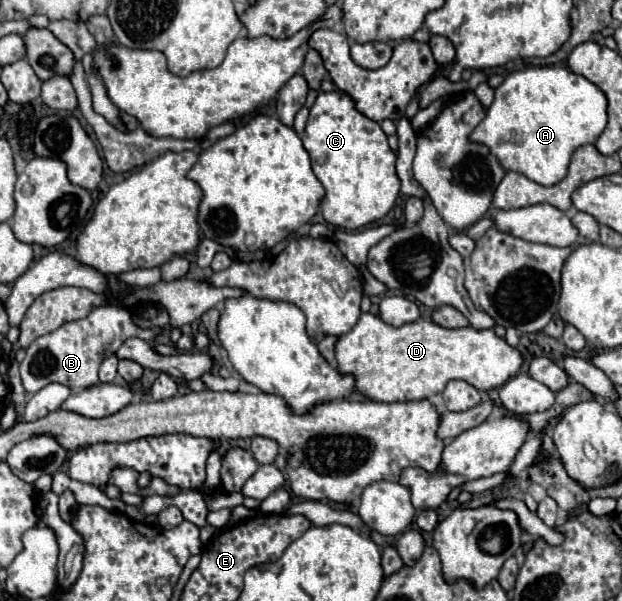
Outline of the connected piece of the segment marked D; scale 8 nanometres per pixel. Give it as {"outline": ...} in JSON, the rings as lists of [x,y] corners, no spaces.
{"outline":[[[363,312],[351,332],[337,336],[335,360],[337,360],[337,370],[341,374],[351,374],[355,378],[355,390],[375,402],[423,400],[443,392],[447,382],[455,378],[469,382],[481,392],[491,390],[495,386],[505,384],[511,376],[515,376],[523,362],[521,354],[515,348],[511,348],[503,338],[499,338],[493,330],[475,330],[471,326],[449,330],[431,320],[415,320],[411,324],[393,328],[371,312]]]}

